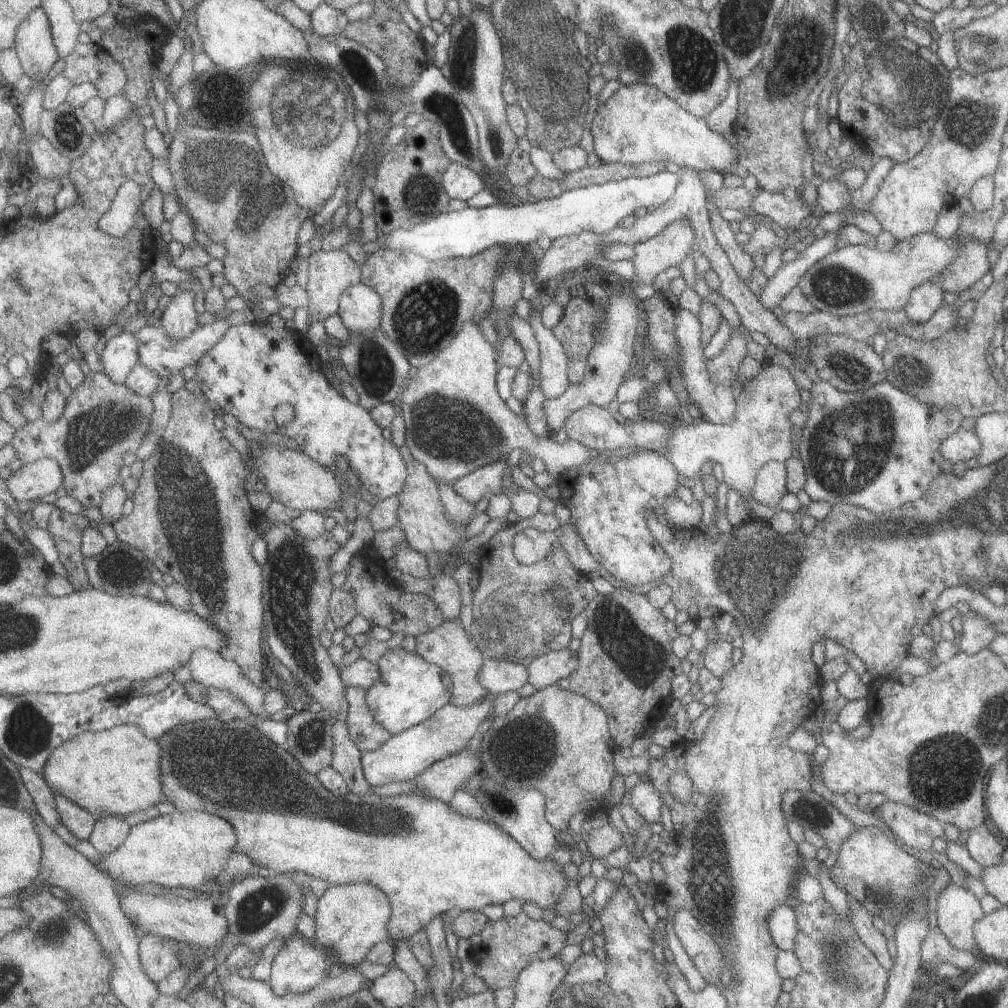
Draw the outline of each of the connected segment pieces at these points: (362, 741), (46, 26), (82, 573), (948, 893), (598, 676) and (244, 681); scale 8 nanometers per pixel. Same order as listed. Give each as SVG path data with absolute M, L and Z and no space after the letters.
M347 686L349 708L349 727L352 738L365 753L382 748L393 736L383 724L367 701L367 688Z
M43 6L21 24L15 47L26 74L32 79L48 82L48 74L61 56L56 46L51 17Z
M56 509L48 526L55 541L59 556L69 570L68 578L80 589L89 589L91 576L83 553L83 536L87 528L95 525L84 515L72 514L65 509Z
M951 883L937 898L937 928L954 948L975 951L973 926L984 915L978 897L967 888Z
M619 587L611 594L597 593L583 610L587 616L587 628L583 632L577 652L579 667L566 678L560 679L560 688L585 696L607 714L607 725L618 747L628 748L648 729L654 728L658 719L666 713L671 703L671 680L682 673L681 660L674 656L671 642L679 635L674 621L664 617L661 609L654 608L645 594Z
M202 647L195 652L189 665L194 680L207 687L228 689L236 693L250 706L254 715L270 719L271 715L266 714L265 710L268 690L252 682L238 662L227 659L220 650Z

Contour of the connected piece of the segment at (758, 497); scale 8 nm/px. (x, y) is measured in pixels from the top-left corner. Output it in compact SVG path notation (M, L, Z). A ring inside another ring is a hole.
M768 461L762 468L759 468L751 494L756 502L777 507L786 493L788 489L785 463Z

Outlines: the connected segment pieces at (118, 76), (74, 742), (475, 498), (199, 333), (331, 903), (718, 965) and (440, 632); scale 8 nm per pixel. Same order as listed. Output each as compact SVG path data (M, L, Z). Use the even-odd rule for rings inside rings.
M81 43L76 50L66 59L66 68L62 72L76 85L93 82L98 87L100 97L106 100L119 94L125 94L129 76L125 66L114 58L114 55L104 48L100 48L99 43Z
M122 725L105 731L90 731L75 736L47 762L42 772L50 783L55 794L67 796L72 802L83 806L86 810L102 817L108 814L126 816L154 807L168 799L162 784L163 754L158 740L148 738L142 727L138 725Z
M501 458L494 463L488 463L469 475L463 476L453 483L454 488L464 497L472 502L478 502L484 496L490 498L498 493L506 491L502 486L502 476L508 472L507 459Z
M218 319L213 324L196 329L195 333L187 339L178 341L168 334L163 324L156 326L156 324L148 323L136 333L140 343L141 363L148 368L152 367L152 370L157 371L161 378L171 380L172 377L180 374L186 366L196 365L209 350L212 350L223 339L223 336L231 328L228 320Z
M375 884L332 885L332 888L318 902L315 917L317 931L314 940L333 951L340 968L358 968L379 942L390 938L393 915L391 898Z
M676 909L673 919L675 933L701 977L708 985L718 985L724 963L712 935L703 929L689 909Z
M460 619L446 620L446 622L419 638L419 654L435 665L441 666L451 674L454 680L452 703L456 706L470 706L476 704L487 695L478 680L478 673L484 660L483 652L477 647L474 638L468 636L466 628Z

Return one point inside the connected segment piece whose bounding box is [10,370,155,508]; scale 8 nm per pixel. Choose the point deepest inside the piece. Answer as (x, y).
(103, 420)

